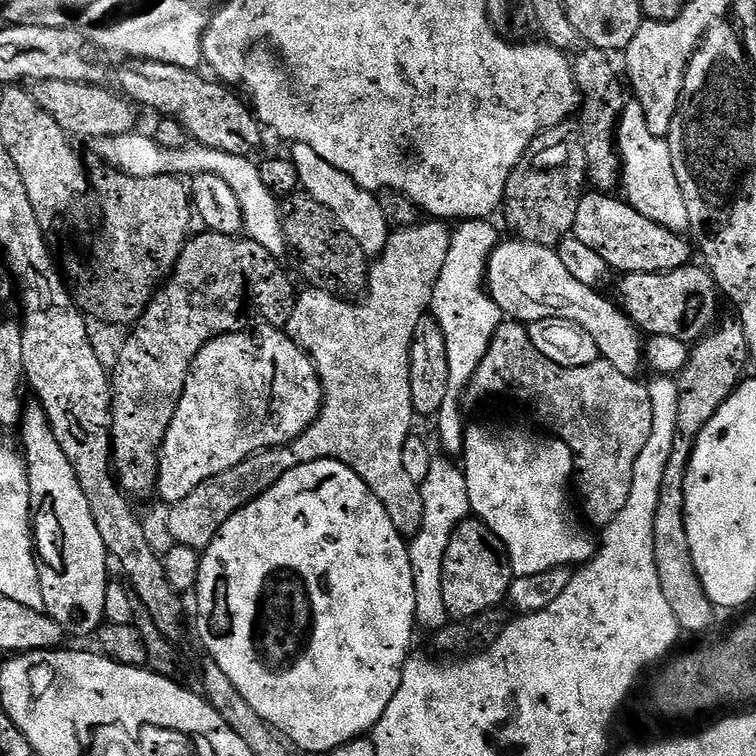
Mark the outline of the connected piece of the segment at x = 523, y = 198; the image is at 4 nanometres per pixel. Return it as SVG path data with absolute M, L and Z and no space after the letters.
M565 122L541 132L506 182L502 213L512 231L509 233L538 246L556 248L572 236L578 202L586 191L587 180L588 163L581 129L575 123Z

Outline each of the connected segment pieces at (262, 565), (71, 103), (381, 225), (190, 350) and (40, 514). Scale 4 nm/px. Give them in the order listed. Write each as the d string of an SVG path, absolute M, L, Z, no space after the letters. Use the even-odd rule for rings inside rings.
M319 460L306 466L294 466L290 474L282 474L266 494L252 500L242 510L235 512L218 530L214 542L203 549L200 558L200 573L194 589L196 596L196 628L200 631L200 640L208 650L211 663L217 664L238 686L238 694L250 702L270 727L289 745L301 748L304 752L324 752L330 754L338 746L351 740L367 737L372 729L386 714L394 694L404 677L404 665L410 659L412 631L417 631L415 618L414 574L411 573L411 554L409 541L401 536L394 526L386 506L354 474L350 466L337 460Z
M53 80L41 84L33 83L30 88L34 102L38 102L38 106L42 106L42 110L46 110L46 114L50 114L50 118L54 118L58 126L62 126L62 130L68 137L75 138L77 141L78 139L89 140L89 142L115 136L130 136L137 131L137 109L127 99L115 91L112 92L107 92L104 86L95 84L74 84Z
M292 144L290 150L292 150L290 159L294 162L294 170L298 170L301 189L312 196L314 202L322 202L322 206L326 206L326 210L330 210L330 214L334 214L334 218L338 218L342 226L350 230L354 242L362 246L362 250L369 258L380 257L390 235L388 222L380 205L381 197L375 192L362 190L362 186L358 186L358 182L354 182L350 174L342 174L342 170L330 166L326 158L314 154L311 146Z
M201 231L201 236L193 235L185 244L182 254L178 258L176 268L171 274L170 279L156 293L156 297L148 303L148 311L136 321L132 332L128 336L128 341L124 344L124 349L120 352L120 357L116 360L116 372L111 373L110 383L112 385L112 456L114 459L114 471L119 479L121 488L128 493L129 497L153 495L156 488L156 479L160 473L160 446L166 438L166 430L170 422L174 422L174 414L178 410L178 402L184 393L186 378L190 374L190 366L194 358L203 348L216 339L217 336L223 336L225 332L247 332L253 326L251 324L272 324L268 326L287 325L288 319L294 314L294 306L298 295L298 288L292 285L290 277L284 273L284 268L280 265L281 261L275 256L271 256L258 242L245 238L243 235L227 236L217 232Z
M39 402L31 403L23 405L18 433L20 432L24 442L22 455L28 466L34 513L34 547L39 563L43 565L40 569L43 611L50 618L54 618L54 622L58 622L58 626L62 626L69 637L92 638L100 631L100 625L105 623L106 590L110 583L108 547L102 542L102 534L98 534L98 522L94 522L94 514L90 514L90 502L86 502L86 494L82 494L82 486L78 486L78 474L74 474L70 458L66 458L62 446L58 446L58 438L54 438L54 430L50 426L50 418L46 418L46 410Z

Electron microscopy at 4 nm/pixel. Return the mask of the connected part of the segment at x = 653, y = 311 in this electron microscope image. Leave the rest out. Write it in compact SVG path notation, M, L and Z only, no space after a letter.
M689 266L669 272L625 272L619 277L618 303L641 333L649 337L678 338L691 345L712 331L717 323L716 311L722 305L722 296L712 273L707 267L699 267Z

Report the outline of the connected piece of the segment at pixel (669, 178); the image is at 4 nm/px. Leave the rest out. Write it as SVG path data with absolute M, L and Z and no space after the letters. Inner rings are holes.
M625 103L616 142L622 165L622 192L628 203L650 218L650 222L658 222L658 226L671 232L687 233L686 198L682 198L682 186L678 186L678 178L674 174L670 146L665 137L655 136L650 126L646 126L646 114L640 104Z

